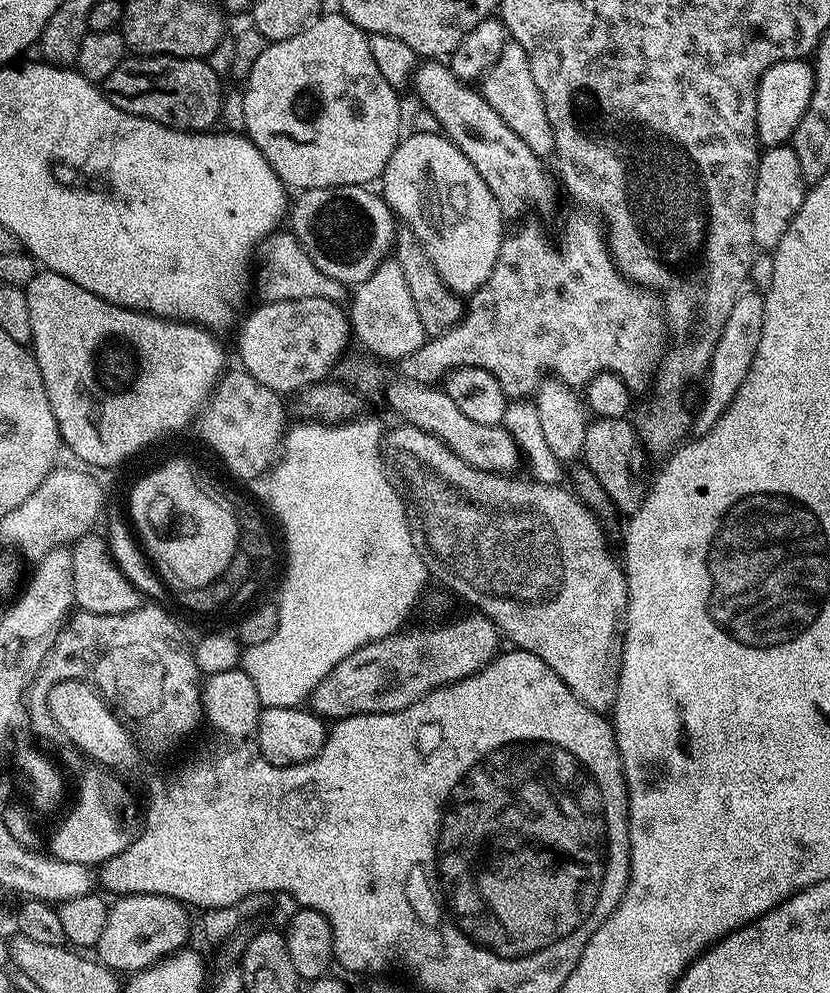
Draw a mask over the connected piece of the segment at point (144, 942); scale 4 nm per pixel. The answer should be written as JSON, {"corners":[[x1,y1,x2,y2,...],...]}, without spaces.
{"corners":[[137,892,134,896,113,899,108,910,106,930,102,932,102,938,96,943,95,955,101,964,105,964,117,974,133,974,148,968,165,960,167,956,179,953,189,943,187,940,192,932,192,920,188,917,188,912,189,909,180,901,158,894]]}

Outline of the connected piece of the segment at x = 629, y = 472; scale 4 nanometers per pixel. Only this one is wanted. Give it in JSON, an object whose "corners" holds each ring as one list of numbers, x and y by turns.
{"corners":[[596,418,591,421,586,430,583,463,588,463,590,471,596,475,598,483,604,487,606,495,612,499,612,504,620,512,631,514,640,509,640,503,646,495,646,480,644,484,644,459,640,439,636,437,636,429,631,419,605,420]]}

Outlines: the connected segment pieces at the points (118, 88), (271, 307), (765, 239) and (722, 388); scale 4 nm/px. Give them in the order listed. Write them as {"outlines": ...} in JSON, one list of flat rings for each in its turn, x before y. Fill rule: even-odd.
{"outlines":[[[132,54,120,63,114,74,102,81,102,91,107,100,114,102,114,106,118,106,118,110,126,114,148,118,168,128,178,128,181,132,206,132,220,116,219,79,221,77,216,69,204,58]],[[302,298,301,300,274,300,271,302,261,303,261,308,256,308,244,320,244,325,240,328,240,337,236,340,236,348,240,351,240,360,243,371,248,372,254,378,258,378,258,382,262,382,262,386,270,386,270,390,287,394,287,392,299,393,301,390,307,389,309,386,319,384,325,379,324,376,336,363,340,360,340,355,348,348,348,336,350,340,350,316,347,311,340,309,341,305,334,300,326,298]],[[780,144,777,148,764,148,752,199,752,242,757,249,774,250,778,242,782,242,782,234,786,234,794,214,798,214,802,206,805,191,802,166,798,166,798,154,794,154,791,146]],[[756,290,741,291,730,310,730,318,726,318,726,326,722,326,722,338,718,338,718,346,714,346,708,373,702,381,702,395,699,397,698,407,694,412,694,428,695,431,698,430,697,433,703,434,712,429,718,422,718,418,722,418,730,402,734,402,738,394,738,386,742,386,754,362,754,354,762,338,763,317,763,295]]]}

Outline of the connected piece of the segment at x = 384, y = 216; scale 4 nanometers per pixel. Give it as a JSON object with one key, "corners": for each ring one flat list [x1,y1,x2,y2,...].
{"corners":[[362,184,334,186,333,188,306,188,295,197,290,208,290,231,296,235,302,250,310,254,310,262,330,278,338,278,345,286,366,282,383,260,389,259,396,243,397,217,384,201,383,195,372,193,371,187]]}

